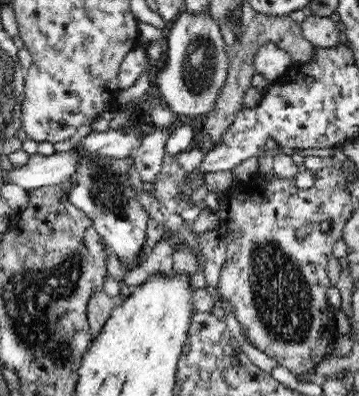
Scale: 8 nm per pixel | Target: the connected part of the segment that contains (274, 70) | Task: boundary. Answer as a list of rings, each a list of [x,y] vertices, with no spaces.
[[[273,42],[262,45],[254,55],[256,73],[263,75],[269,83],[275,82],[292,65],[292,57]]]

